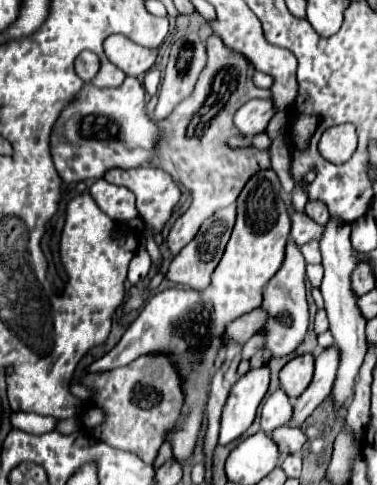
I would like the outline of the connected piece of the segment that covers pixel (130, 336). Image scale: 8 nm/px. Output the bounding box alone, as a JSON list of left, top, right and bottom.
[90,168,292,460]

